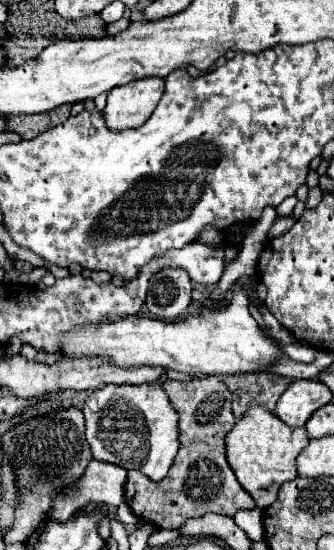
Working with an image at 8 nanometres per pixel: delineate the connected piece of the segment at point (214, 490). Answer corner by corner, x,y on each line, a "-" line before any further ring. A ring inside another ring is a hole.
207,376
207,378
195,378
189,382
179,380
165,380
163,392
169,396
171,406
179,414
179,452
169,468
169,474
161,482
147,480
147,476
139,476
137,470
129,470
127,484
125,484
125,502
131,506
131,510
143,520
157,528
177,528
187,518
197,518
207,512
227,514
233,516
241,508
255,508
255,500
241,488
237,482
225,454
225,436
235,424
235,416
231,412
231,392
225,388
221,376

